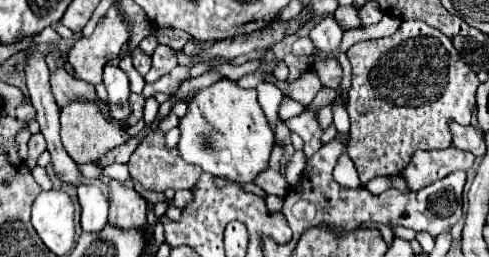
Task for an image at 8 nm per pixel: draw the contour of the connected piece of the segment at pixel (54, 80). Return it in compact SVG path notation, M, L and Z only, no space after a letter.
M51 50L45 56L45 60L47 60L47 66L51 68L51 90L53 90L53 96L55 96L55 102L59 108L65 108L75 98L81 98L81 100L97 98L95 88L91 84L75 80L71 74L65 72L61 52Z

